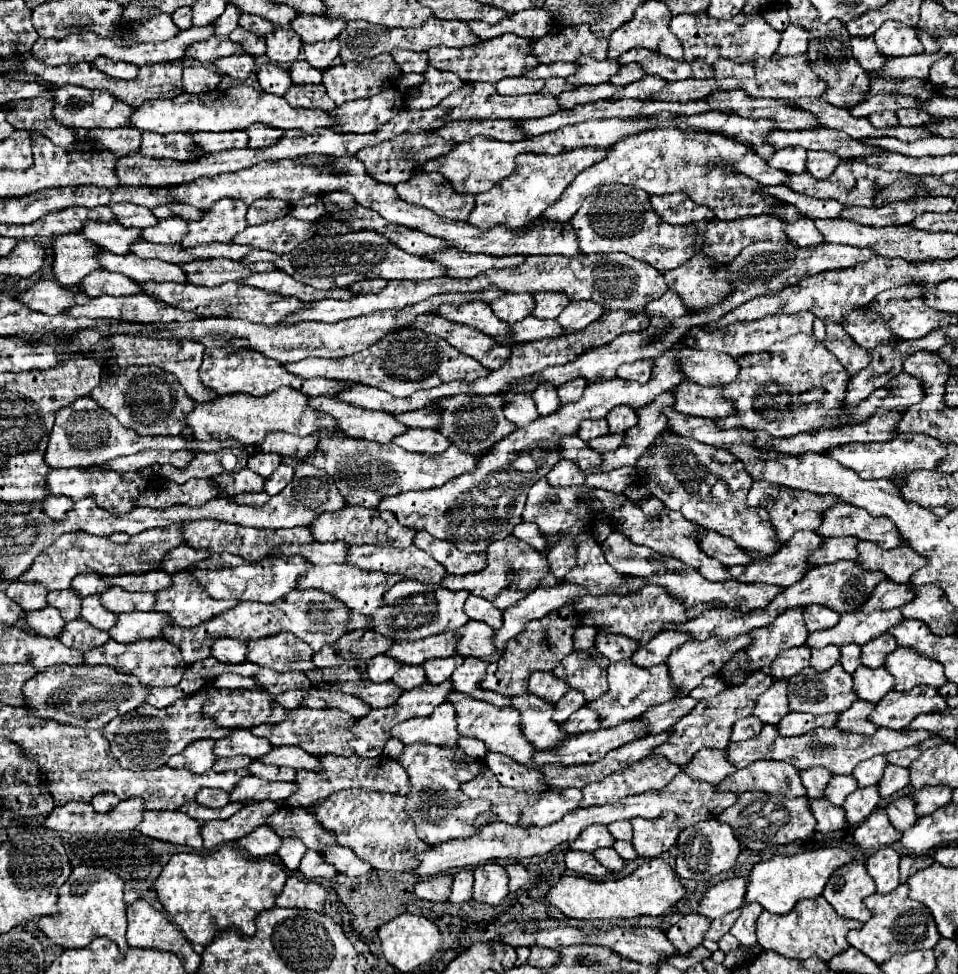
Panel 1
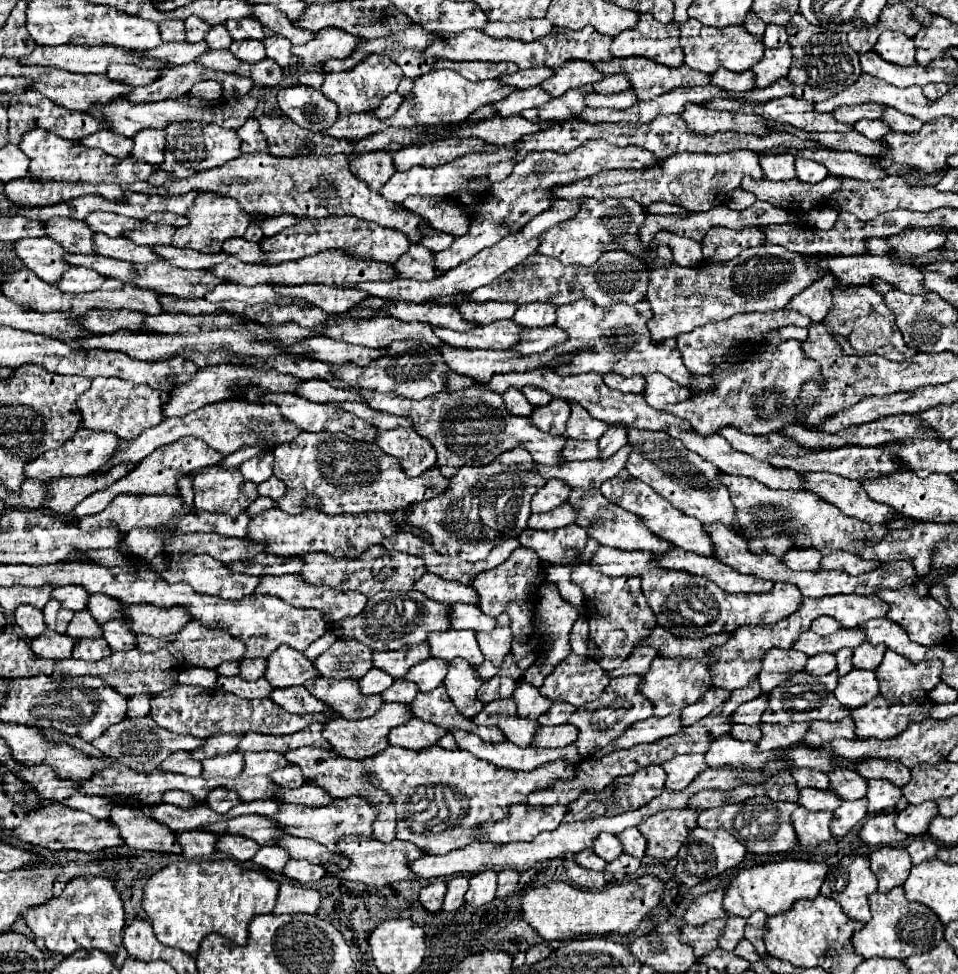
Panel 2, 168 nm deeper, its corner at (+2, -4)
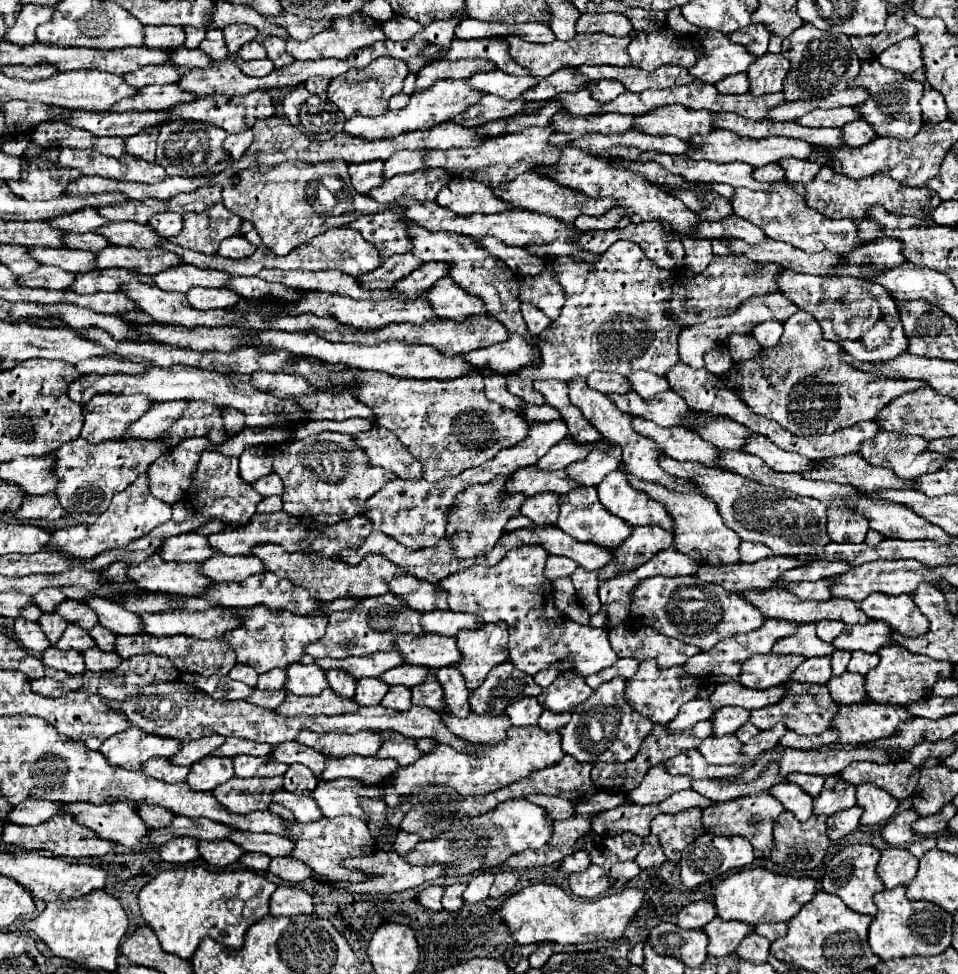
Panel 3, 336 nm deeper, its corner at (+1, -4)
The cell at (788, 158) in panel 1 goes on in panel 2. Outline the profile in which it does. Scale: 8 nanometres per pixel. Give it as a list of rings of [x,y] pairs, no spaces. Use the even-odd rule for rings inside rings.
[[[771,154],[759,158],[761,170],[767,180],[789,180],[795,176],[795,156],[793,154]]]

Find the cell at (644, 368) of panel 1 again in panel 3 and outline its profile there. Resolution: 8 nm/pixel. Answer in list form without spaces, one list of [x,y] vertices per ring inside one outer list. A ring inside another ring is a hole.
[[[594,372],[588,376],[588,386],[602,392],[602,394],[626,394],[632,390],[630,380],[624,378],[622,374],[614,374],[614,372]]]

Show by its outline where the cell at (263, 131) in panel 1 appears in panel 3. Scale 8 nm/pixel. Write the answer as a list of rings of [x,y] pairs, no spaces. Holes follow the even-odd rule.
[[[242,130],[238,134],[230,134],[222,146],[230,154],[232,160],[238,160],[238,158],[242,158],[242,154],[246,154],[246,150],[250,148],[252,142],[254,142],[252,130],[246,130],[246,132]]]

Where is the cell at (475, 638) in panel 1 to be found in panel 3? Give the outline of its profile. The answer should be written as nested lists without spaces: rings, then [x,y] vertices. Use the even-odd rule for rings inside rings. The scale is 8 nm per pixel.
[[[426,634],[420,638],[414,636],[402,636],[396,640],[396,650],[404,656],[406,664],[414,666],[428,666],[428,668],[442,668],[456,664],[458,658],[458,646],[456,638],[450,636],[438,636],[438,634]]]

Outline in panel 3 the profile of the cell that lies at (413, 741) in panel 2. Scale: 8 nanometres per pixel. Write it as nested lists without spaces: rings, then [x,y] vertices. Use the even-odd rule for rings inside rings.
[[[388,730],[382,734],[382,748],[378,758],[394,758],[400,766],[408,766],[422,756],[422,750],[416,746],[416,738],[406,738],[402,734],[394,734]]]

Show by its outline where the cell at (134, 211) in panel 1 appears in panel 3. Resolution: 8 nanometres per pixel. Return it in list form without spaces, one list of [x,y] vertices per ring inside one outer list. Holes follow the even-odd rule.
[[[82,208],[82,210],[76,210],[74,214],[66,214],[66,216],[58,216],[58,218],[50,220],[52,226],[58,226],[66,232],[76,232],[76,234],[96,232],[106,222],[108,220],[102,218],[96,208]]]

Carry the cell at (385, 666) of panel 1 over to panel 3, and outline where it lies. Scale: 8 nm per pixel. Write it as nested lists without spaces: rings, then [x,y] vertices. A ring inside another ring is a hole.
[[[362,678],[356,682],[356,696],[354,700],[360,706],[376,706],[384,698],[388,686],[378,678]]]

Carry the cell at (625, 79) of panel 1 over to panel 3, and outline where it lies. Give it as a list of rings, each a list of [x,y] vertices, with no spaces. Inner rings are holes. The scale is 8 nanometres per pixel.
[[[610,80],[590,82],[586,88],[590,90],[592,98],[598,100],[598,102],[610,102],[610,100],[614,100],[618,94],[626,92],[626,88],[620,86],[620,82],[610,82]]]

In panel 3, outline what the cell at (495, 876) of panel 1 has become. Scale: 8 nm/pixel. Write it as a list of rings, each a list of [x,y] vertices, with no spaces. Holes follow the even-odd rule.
[[[484,870],[484,872],[476,874],[476,876],[468,882],[468,888],[466,888],[466,892],[464,892],[464,900],[466,900],[466,902],[486,900],[492,882],[494,882],[494,874],[492,874],[490,870]]]

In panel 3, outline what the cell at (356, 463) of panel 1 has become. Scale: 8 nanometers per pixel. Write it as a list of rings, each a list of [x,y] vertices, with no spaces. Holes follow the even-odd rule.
[[[320,432],[304,440],[278,444],[274,450],[274,474],[284,482],[284,512],[320,524],[336,524],[360,514],[366,510],[368,498],[394,480],[394,474],[388,470],[370,466],[366,454],[354,446],[354,438],[340,432]]]

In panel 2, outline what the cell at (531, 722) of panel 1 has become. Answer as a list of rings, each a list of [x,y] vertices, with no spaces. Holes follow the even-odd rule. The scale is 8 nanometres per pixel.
[[[495,700],[481,710],[473,722],[477,726],[497,726],[507,742],[513,742],[519,748],[531,746],[533,734],[537,730],[537,722],[529,718],[517,718],[515,714],[517,706],[513,706],[513,700]]]

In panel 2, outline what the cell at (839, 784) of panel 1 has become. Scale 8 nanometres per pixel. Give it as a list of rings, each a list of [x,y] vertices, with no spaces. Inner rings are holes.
[[[803,788],[799,790],[799,806],[811,810],[811,812],[819,812],[819,810],[837,810],[837,806],[841,806],[841,798],[837,798],[837,794],[829,794],[829,790],[813,790],[813,788]]]

